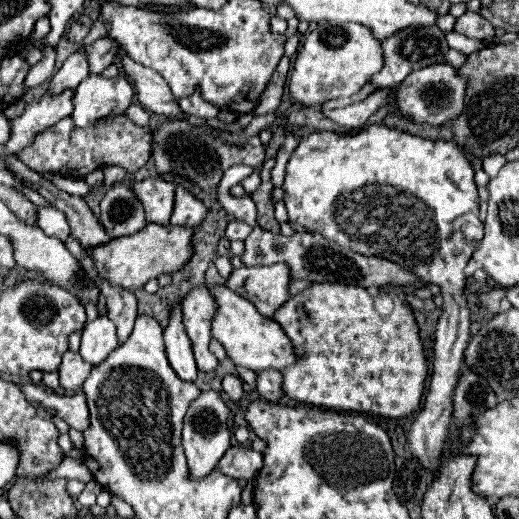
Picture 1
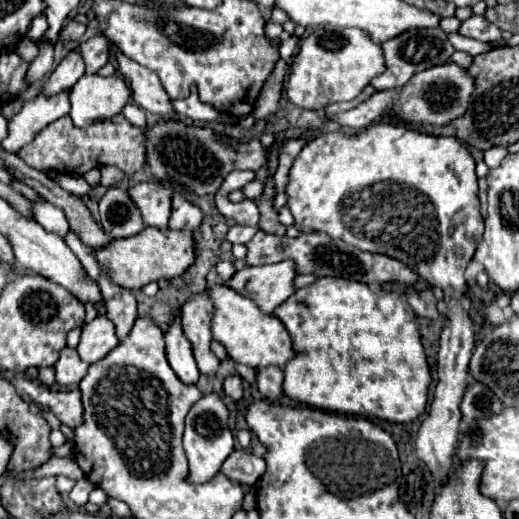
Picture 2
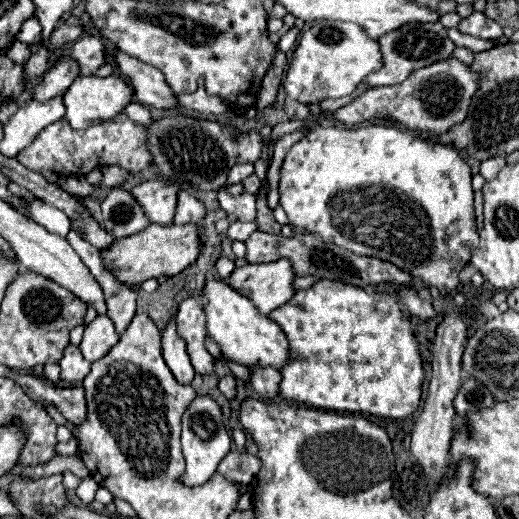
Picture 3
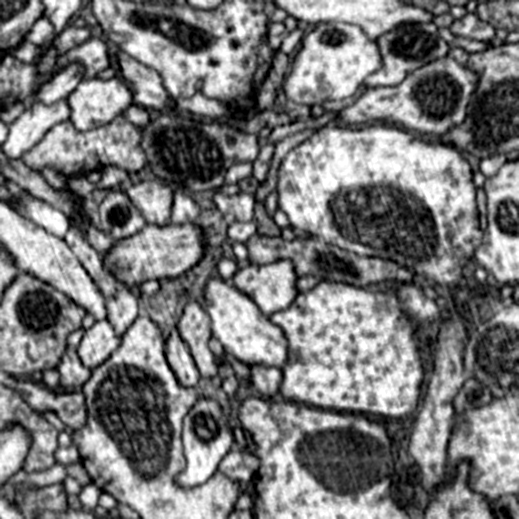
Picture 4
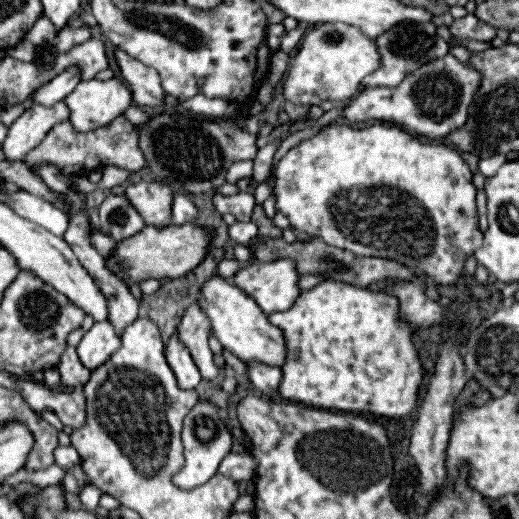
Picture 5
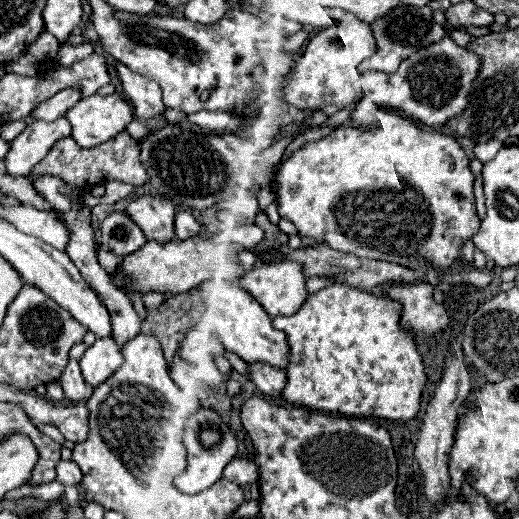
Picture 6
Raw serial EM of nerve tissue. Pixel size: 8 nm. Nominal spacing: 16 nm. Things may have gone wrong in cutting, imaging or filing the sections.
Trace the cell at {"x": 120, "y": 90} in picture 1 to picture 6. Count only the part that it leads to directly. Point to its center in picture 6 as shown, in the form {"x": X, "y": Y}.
{"x": 96, "y": 121}

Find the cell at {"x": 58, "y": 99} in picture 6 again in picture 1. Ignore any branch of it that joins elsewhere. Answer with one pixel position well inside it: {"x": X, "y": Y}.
{"x": 75, "y": 69}

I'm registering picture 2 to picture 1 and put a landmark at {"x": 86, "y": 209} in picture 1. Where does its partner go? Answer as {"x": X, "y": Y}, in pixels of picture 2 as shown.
{"x": 85, "y": 208}

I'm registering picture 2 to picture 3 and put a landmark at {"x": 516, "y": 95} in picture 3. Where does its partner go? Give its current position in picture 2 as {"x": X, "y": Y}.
{"x": 516, "y": 94}

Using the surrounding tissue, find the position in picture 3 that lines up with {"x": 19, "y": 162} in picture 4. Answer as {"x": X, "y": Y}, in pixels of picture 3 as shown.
{"x": 16, "y": 162}

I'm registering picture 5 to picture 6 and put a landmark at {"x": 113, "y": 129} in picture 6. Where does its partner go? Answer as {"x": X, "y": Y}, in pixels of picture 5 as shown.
{"x": 110, "y": 114}

